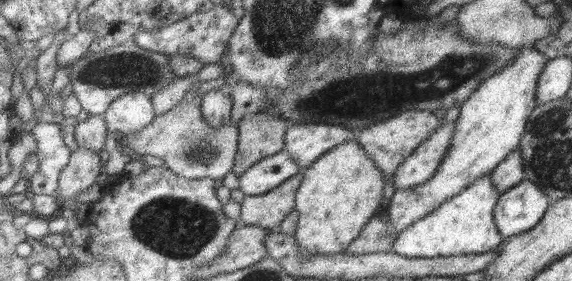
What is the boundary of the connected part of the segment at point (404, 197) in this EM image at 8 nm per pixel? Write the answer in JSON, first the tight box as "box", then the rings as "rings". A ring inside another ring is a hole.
{"box":[385,46,548,235],"rings":[[[531,46],[521,47],[519,51],[516,59],[478,83],[473,93],[460,104],[448,148],[437,164],[433,177],[421,185],[395,190],[391,195],[385,211],[389,222],[388,233],[398,235],[405,227],[465,190],[473,181],[491,174],[499,162],[516,150],[525,129],[526,119],[537,106],[534,102],[535,84],[539,72],[548,60]]]}

